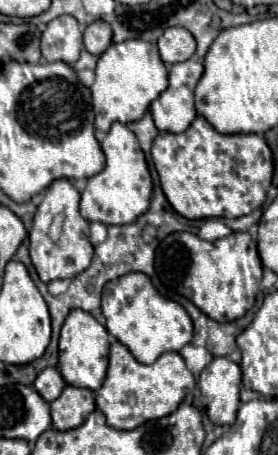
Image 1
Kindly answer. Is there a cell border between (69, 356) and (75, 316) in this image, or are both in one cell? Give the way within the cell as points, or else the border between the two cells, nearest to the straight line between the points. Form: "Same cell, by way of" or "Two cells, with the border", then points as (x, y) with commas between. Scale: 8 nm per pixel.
Same cell, by way of (71, 354)

